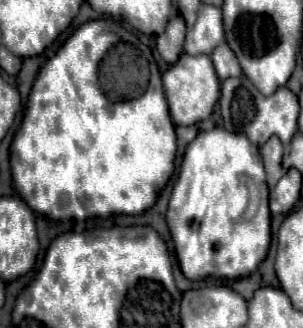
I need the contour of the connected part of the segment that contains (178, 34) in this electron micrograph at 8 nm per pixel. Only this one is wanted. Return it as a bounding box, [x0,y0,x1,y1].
[158,16,186,64]

